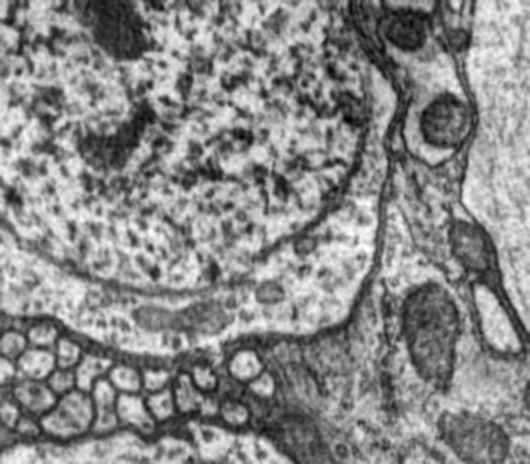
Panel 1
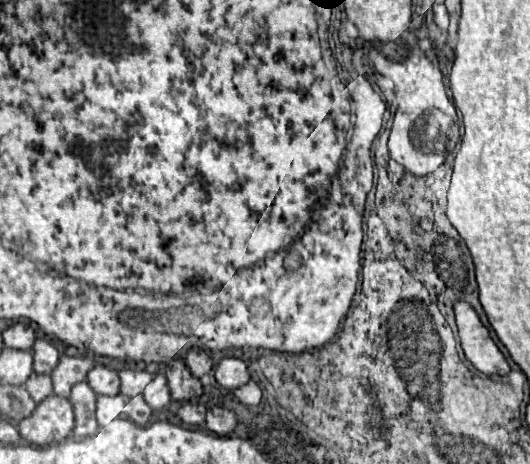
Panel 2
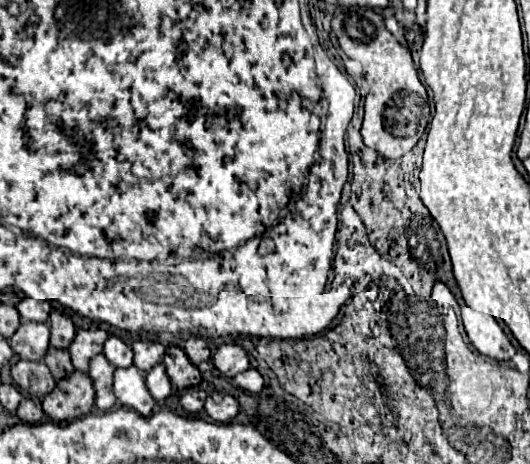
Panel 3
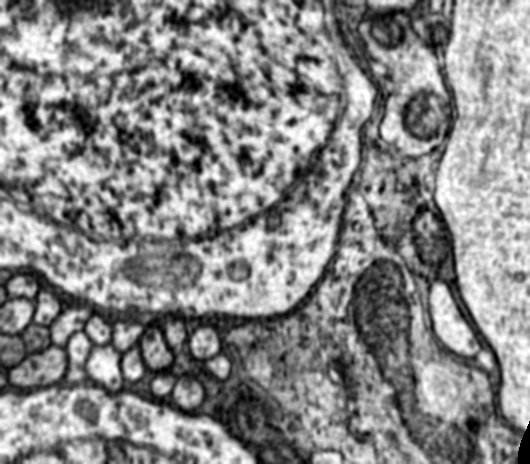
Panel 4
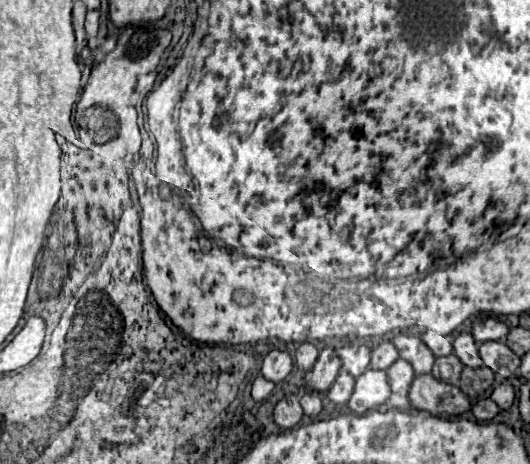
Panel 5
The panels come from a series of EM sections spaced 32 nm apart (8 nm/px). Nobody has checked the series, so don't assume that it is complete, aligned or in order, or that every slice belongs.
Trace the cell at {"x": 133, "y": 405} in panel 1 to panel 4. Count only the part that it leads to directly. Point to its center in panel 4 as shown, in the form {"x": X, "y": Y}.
{"x": 103, "y": 365}

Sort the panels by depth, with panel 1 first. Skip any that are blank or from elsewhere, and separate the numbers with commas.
1, 2, 3, 4, 5

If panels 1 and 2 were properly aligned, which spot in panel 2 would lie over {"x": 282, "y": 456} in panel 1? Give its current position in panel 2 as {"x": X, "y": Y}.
{"x": 266, "y": 463}

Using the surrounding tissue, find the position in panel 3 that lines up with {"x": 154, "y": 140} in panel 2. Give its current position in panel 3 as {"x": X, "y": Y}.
{"x": 143, "y": 115}

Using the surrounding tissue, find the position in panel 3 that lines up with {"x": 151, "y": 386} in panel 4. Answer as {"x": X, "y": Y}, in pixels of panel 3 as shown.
{"x": 182, "y": 404}

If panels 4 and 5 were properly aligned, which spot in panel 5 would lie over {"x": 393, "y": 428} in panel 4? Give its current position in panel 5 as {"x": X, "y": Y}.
{"x": 78, "y": 434}

